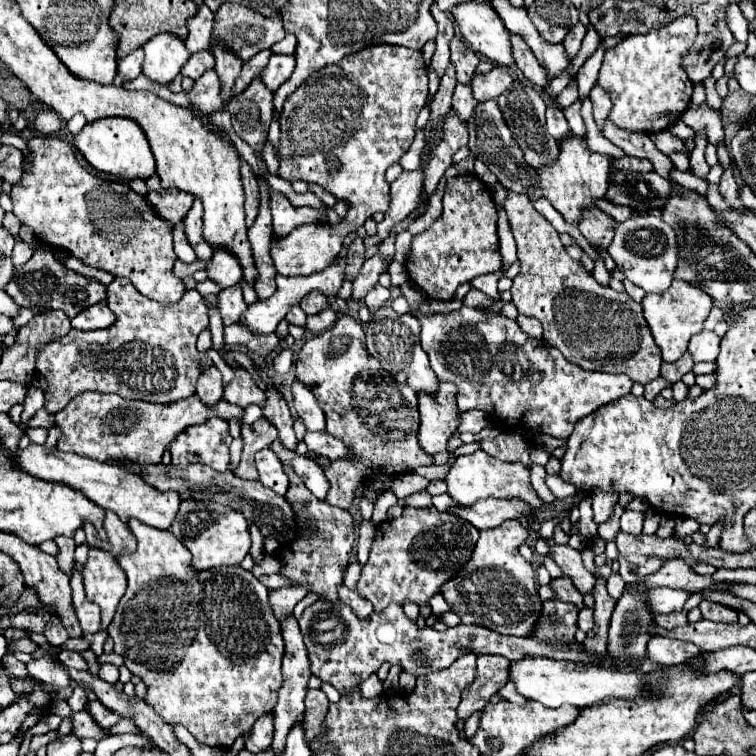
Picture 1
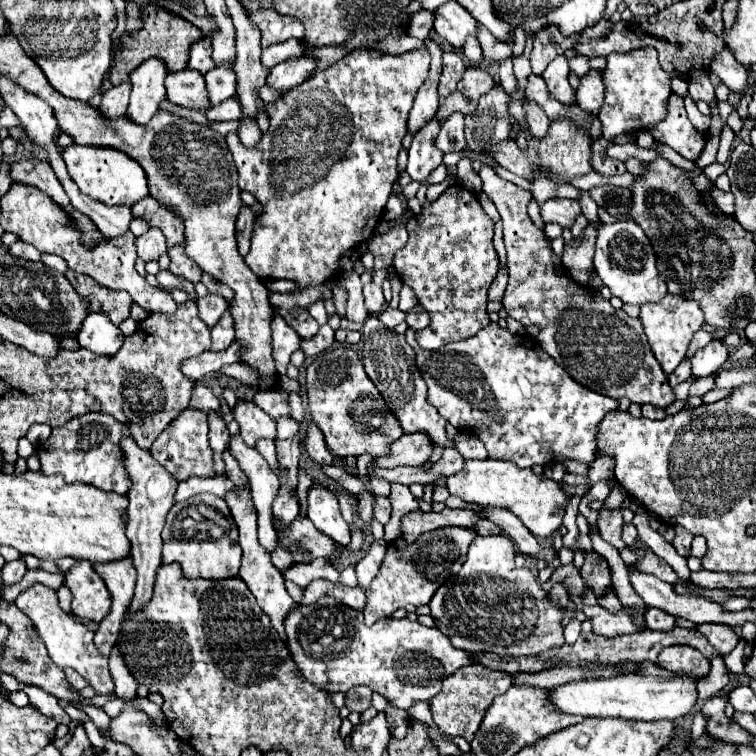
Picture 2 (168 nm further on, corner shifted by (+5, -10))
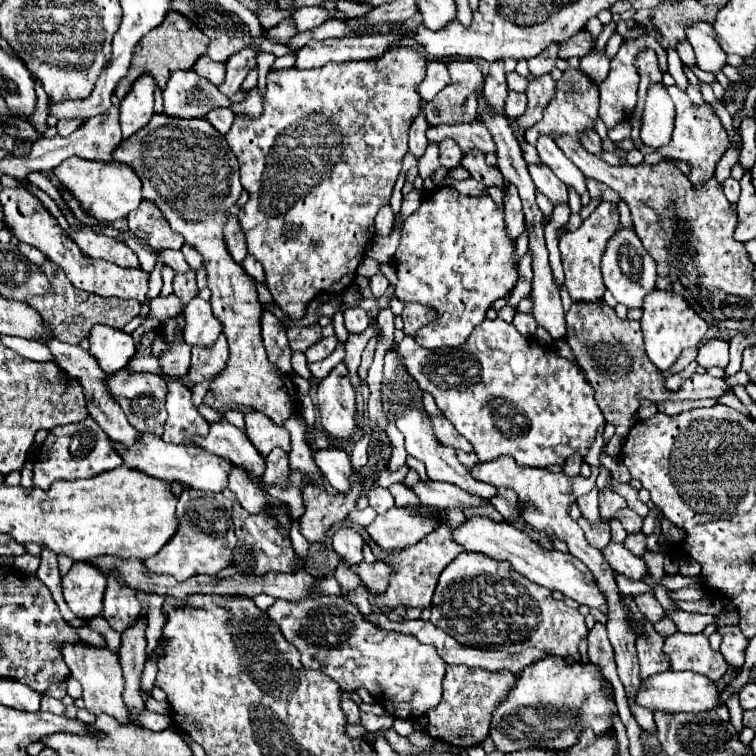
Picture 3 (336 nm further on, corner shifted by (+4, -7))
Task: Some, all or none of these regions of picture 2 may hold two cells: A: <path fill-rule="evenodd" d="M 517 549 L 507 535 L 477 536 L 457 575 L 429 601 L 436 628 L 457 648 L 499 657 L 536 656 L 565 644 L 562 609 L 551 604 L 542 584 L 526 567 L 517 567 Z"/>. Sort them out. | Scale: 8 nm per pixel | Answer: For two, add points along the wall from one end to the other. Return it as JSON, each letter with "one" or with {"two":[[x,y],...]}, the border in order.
{"A":"one"}

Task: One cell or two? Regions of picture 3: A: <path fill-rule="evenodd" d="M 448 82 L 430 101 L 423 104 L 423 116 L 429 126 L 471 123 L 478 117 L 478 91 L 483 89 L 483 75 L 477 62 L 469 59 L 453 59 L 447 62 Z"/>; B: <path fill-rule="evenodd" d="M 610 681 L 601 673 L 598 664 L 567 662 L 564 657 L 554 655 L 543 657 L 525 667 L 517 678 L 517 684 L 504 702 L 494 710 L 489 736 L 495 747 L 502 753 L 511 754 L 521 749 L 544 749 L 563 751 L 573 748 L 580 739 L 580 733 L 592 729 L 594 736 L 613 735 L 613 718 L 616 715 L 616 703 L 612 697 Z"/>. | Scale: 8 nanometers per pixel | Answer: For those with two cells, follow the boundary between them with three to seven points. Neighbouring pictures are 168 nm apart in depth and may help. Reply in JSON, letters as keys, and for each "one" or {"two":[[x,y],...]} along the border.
{"A":"one","B":"one"}

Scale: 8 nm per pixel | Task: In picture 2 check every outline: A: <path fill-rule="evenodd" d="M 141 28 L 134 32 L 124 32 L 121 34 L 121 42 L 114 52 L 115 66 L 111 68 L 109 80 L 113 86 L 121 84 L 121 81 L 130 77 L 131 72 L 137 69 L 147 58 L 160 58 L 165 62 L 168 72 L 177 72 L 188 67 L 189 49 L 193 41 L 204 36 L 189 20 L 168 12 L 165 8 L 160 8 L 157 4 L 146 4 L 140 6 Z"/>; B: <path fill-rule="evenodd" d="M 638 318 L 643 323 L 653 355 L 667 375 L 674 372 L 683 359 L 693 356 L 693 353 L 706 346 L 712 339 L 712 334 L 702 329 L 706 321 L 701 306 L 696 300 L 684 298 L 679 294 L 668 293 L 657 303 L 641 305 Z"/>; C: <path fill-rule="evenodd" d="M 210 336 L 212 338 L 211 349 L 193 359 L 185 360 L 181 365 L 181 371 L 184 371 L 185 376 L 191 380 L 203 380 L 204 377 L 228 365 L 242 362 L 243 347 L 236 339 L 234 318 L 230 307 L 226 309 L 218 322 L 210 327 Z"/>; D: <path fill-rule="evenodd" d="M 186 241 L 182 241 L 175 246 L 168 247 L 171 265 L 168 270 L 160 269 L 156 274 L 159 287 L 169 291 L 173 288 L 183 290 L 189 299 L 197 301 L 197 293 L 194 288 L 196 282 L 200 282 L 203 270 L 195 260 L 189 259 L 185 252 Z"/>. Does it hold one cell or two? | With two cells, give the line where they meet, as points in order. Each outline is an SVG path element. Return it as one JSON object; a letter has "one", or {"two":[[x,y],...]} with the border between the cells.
{"A":"one","B":{"two":[[701,329],[690,339],[687,350],[688,356]]},"C":{"two":[[235,339],[223,350],[215,351],[209,349]]},"D":{"two":[[168,270],[176,275],[182,275],[194,284]]}}

